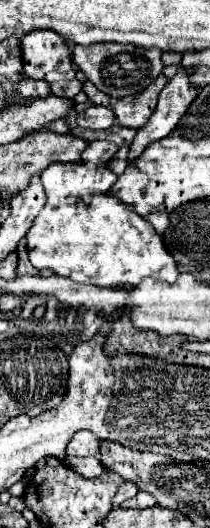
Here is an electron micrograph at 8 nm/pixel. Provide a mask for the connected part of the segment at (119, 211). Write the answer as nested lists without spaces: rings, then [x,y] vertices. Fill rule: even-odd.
[[[83,152],[81,154],[81,161],[79,162],[69,162],[69,164],[51,164],[43,174],[41,174],[41,182],[45,182],[45,192],[47,192],[47,204],[45,208],[39,212],[39,218],[33,220],[33,226],[29,228],[25,240],[27,240],[27,252],[29,252],[29,260],[31,264],[37,268],[37,270],[51,270],[63,278],[69,278],[69,280],[75,280],[75,282],[81,282],[81,284],[95,284],[95,286],[117,286],[117,284],[131,284],[131,286],[137,286],[143,278],[153,278],[153,280],[165,280],[169,284],[175,282],[175,278],[179,276],[177,272],[177,266],[175,266],[175,260],[171,258],[171,254],[165,250],[165,244],[161,240],[161,236],[155,232],[155,228],[143,220],[139,214],[135,212],[129,212],[125,210],[125,206],[115,198],[115,196],[109,196],[105,194],[113,184],[115,184],[117,176],[107,168],[107,162],[101,162],[101,160],[95,160],[95,162],[83,162]],[[89,183],[97,184],[97,190],[101,192],[95,192],[95,194],[89,193]]]

